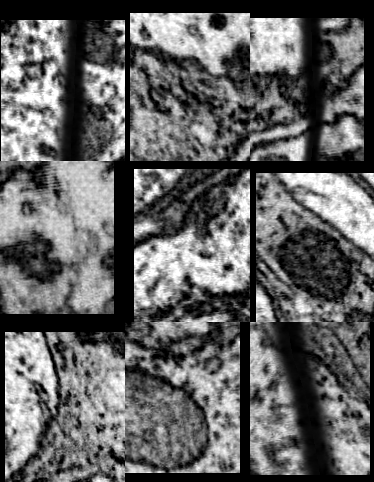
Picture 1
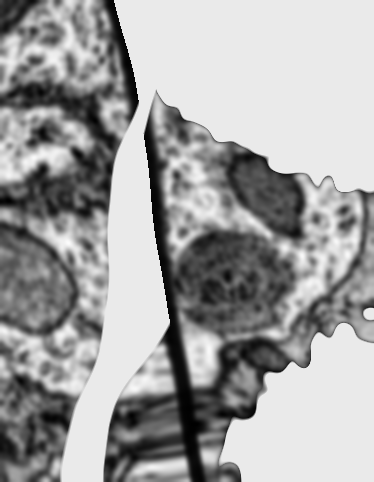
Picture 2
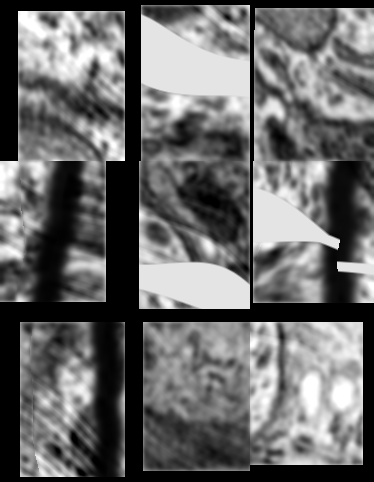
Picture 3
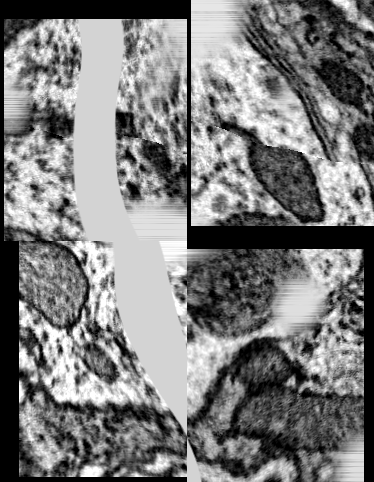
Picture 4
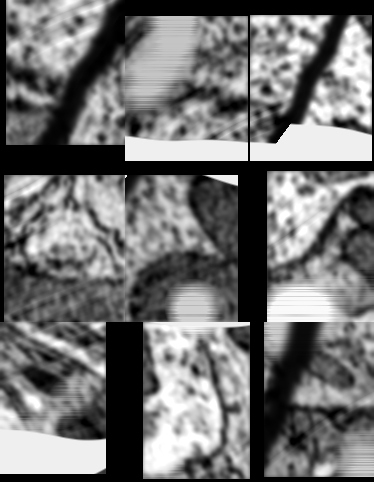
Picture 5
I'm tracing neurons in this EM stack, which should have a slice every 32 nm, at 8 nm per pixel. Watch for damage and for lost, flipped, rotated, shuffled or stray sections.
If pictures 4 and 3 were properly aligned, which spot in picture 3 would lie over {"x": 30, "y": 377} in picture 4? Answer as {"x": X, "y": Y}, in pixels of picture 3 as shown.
{"x": 284, "y": 96}

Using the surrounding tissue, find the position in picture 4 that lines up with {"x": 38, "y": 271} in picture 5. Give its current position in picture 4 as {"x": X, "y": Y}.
{"x": 327, "y": 391}

